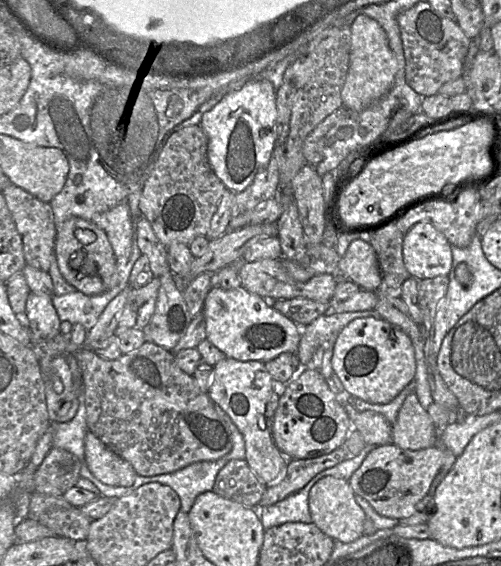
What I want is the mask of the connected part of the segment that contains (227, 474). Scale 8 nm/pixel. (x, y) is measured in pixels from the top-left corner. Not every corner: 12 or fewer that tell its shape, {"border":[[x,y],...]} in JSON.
{"border":[[230,460],[212,491],[257,508],[267,489],[246,460]]}

